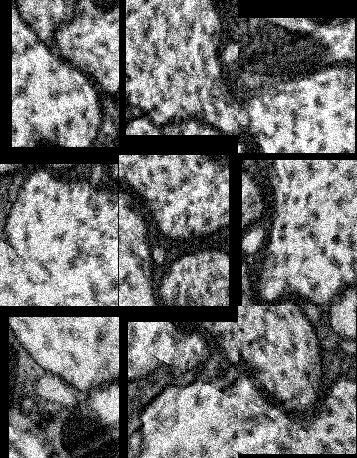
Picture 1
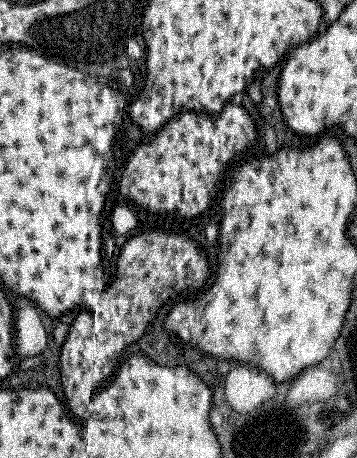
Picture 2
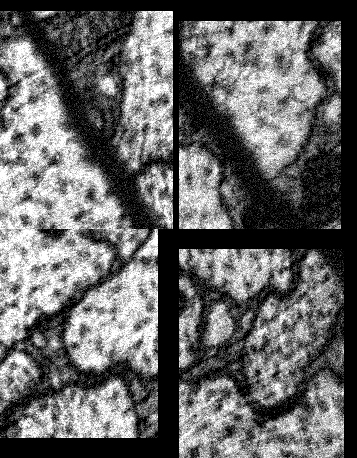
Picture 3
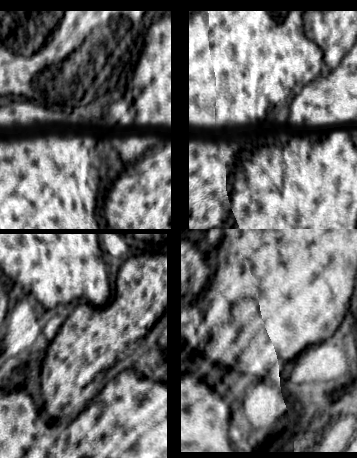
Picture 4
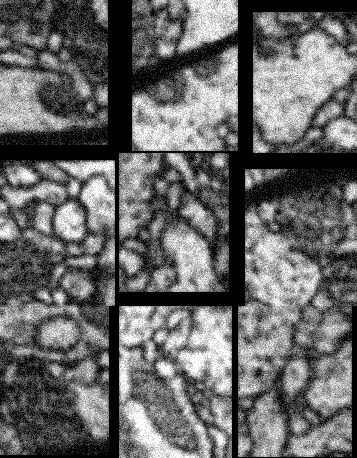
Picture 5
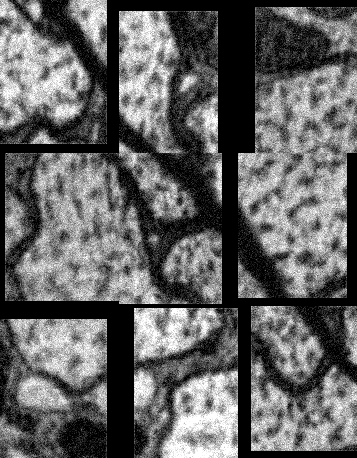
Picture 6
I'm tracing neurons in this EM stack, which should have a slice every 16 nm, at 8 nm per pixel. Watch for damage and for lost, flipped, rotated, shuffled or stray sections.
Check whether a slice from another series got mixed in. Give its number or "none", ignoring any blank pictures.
5

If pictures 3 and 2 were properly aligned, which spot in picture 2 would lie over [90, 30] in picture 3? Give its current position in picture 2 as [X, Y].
[110, 28]

